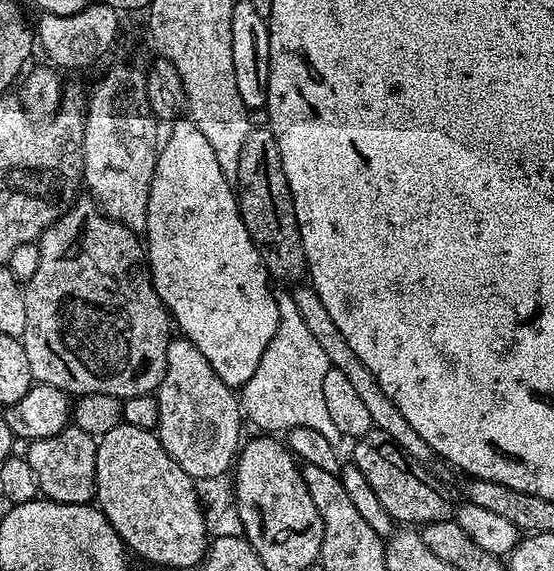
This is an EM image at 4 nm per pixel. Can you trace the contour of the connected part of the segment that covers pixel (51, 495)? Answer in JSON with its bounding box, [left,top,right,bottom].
[25,423,97,505]

